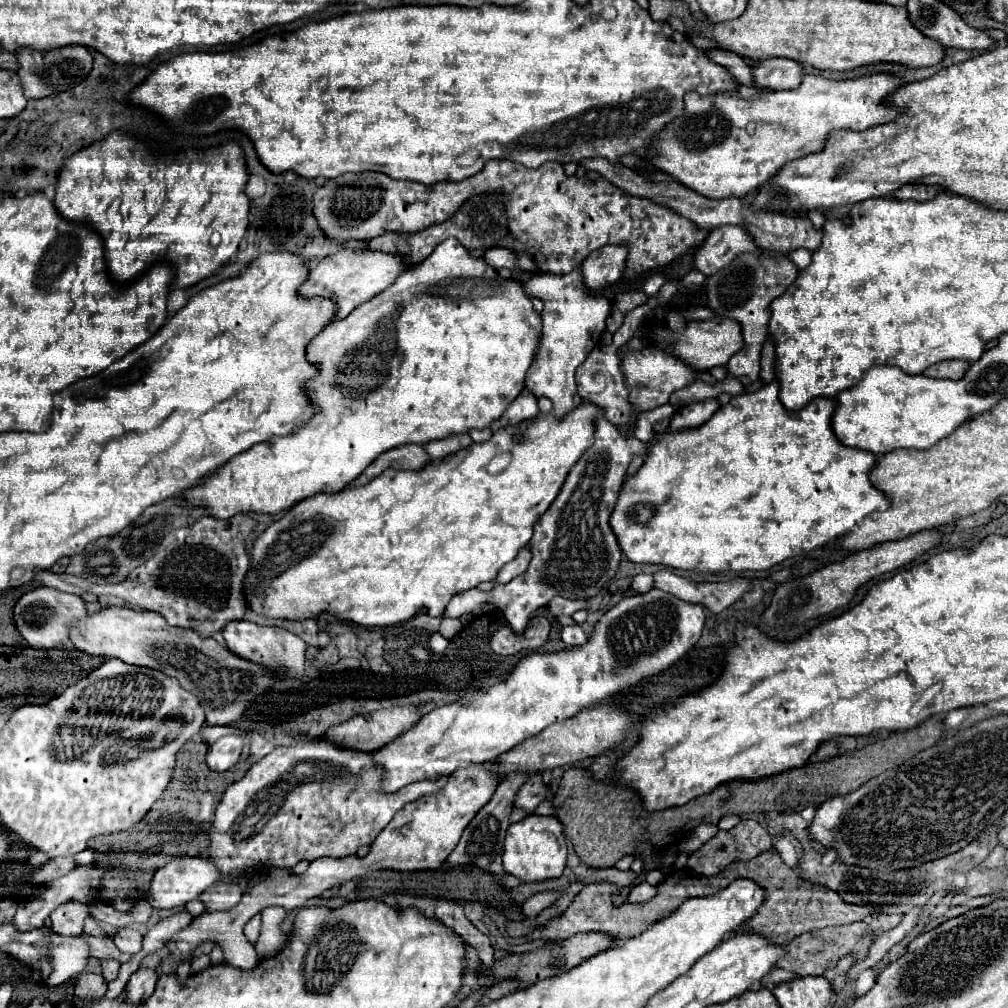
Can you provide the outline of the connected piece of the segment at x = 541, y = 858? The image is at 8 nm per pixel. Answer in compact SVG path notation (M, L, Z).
M528 814L520 822L514 822L506 832L502 864L506 872L518 876L522 882L538 882L560 876L566 866L566 840L560 820L556 816Z

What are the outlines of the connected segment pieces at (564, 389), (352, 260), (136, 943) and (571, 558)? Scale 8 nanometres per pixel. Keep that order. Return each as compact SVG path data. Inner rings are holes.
M576 268L568 274L548 274L538 272L526 282L526 292L534 298L542 298L542 344L536 362L526 378L526 388L536 396L546 396L554 404L554 414L564 416L568 410L580 404L576 392L574 372L588 358L588 354L598 346L602 332L606 330L606 318L612 310L608 298L594 296L588 286L584 286L582 270Z
M342 248L326 258L320 258L316 262L312 262L310 266L310 276L306 278L306 282L300 286L300 294L302 296L324 296L330 298L338 304L336 310L336 320L348 316L356 306L360 306L362 302L374 298L376 294L380 294L382 290L386 290L390 284L396 282L396 278L400 274L404 274L412 264L400 256L400 254L388 254L388 252L376 252L370 248Z
M120 928L118 934L114 936L114 944L118 946L118 950L126 954L136 954L142 948L142 938L144 936L132 928Z
M598 418L594 446L586 450L586 454L570 470L558 498L534 526L534 536L530 540L532 562L528 570L512 578L508 584L496 584L492 592L470 588L454 594L444 610L444 616L460 618L462 614L474 612L478 604L494 602L504 612L512 630L524 632L534 610L546 606L554 596L572 600L592 598L610 582L622 558L620 544L610 528L610 516L620 496L626 468L634 456L646 458L652 444L654 442L640 442L632 434L622 434L606 418Z

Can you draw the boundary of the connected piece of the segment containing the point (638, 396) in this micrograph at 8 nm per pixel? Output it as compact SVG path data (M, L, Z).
M650 346L644 348L640 352L626 352L622 356L622 372L626 376L626 386L630 390L630 402L634 406L634 410L638 412L646 412L652 408L658 408L662 404L668 404L670 396L692 384L698 378L698 370L688 366L684 360L672 356L672 354L664 354L662 350Z

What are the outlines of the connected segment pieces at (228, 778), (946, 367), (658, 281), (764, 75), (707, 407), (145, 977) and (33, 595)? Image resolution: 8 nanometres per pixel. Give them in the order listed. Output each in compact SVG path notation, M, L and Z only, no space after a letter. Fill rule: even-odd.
M250 756L246 760L240 760L236 766L232 766L226 772L212 772L206 766L194 770L198 776L198 788L186 790L182 784L182 770L178 768L172 776L172 782L168 784L164 796L148 810L146 818L140 820L136 826L124 832L114 832L106 836L96 836L90 840L90 848L98 852L166 852L166 854L208 854L208 828L214 818L216 804L220 802L224 790L232 780L240 780L242 774L250 768L252 760Z
M944 360L944 362L938 362L938 364L932 364L930 368L926 368L922 374L924 376L930 376L930 378L962 378L966 368L970 364L964 362L964 360Z
M653 273L651 275L647 275L644 278L643 284L642 284L642 288L643 291L649 296L656 296L658 295L659 291L660 291L660 287L665 283L666 279L665 277L658 273L658 274L654 274Z
M772 58L754 66L754 80L758 88L788 90L796 88L804 78L804 68L796 60Z
M704 400L704 402L696 402L690 406L684 406L682 410L676 412L674 420L670 422L670 430L688 430L688 428L696 428L702 426L706 420L710 420L710 416L714 416L714 412L718 410L718 402L716 400Z
M138 968L130 976L130 980L126 984L126 990L128 990L126 998L130 1002L142 1002L142 1000L146 1000L152 994L156 982L158 982L156 970L152 970L152 968Z
M32 590L18 600L18 604L14 606L16 628L32 648L50 650L50 648L64 646L64 642L68 642L68 626L72 624L72 620L88 618L86 602L84 598L74 594L66 594L66 592L56 594L58 590L44 590L46 594L40 594L40 592L42 590ZM48 592L54 592L54 594L48 594Z

